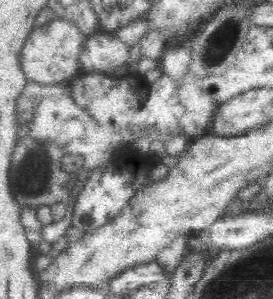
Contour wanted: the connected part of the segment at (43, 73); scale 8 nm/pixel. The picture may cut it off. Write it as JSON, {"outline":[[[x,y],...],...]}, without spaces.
{"outline":[[[58,16],[49,23],[35,28],[26,39],[20,58],[22,70],[27,80],[39,84],[57,84],[69,82],[81,74],[78,62],[84,46],[84,34],[76,23]]]}

